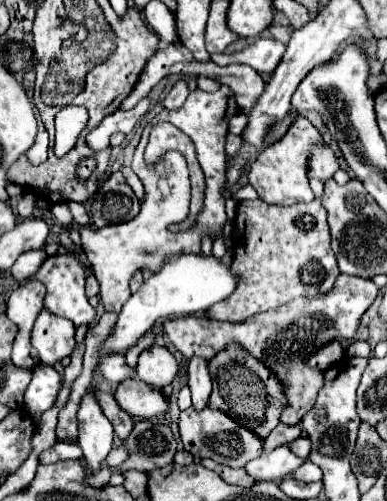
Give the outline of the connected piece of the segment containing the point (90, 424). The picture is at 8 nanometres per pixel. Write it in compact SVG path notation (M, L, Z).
M88 393L82 397L78 423L80 423L78 445L82 449L82 461L86 469L98 473L102 461L112 449L114 431L108 419L104 419L104 413L100 413L100 407L96 407L96 399L92 399L92 395Z

